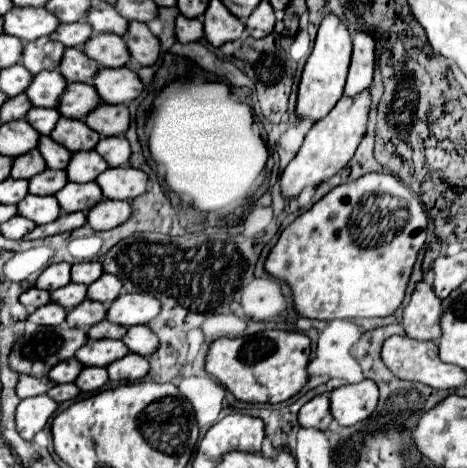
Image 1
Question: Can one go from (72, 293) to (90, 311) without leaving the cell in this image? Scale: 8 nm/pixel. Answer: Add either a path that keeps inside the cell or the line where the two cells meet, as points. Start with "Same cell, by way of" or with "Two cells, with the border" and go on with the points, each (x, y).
Two cells, with the border (68, 313), (72, 312), (72, 309), (77, 308), (79, 304), (82, 304), (84, 299), (87, 299)

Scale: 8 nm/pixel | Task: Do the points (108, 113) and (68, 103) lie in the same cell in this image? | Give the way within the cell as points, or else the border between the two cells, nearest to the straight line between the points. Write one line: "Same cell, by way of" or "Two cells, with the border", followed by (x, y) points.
Two cells, with the border (84, 120), (95, 108), (97, 108), (97, 106), (102, 101)

